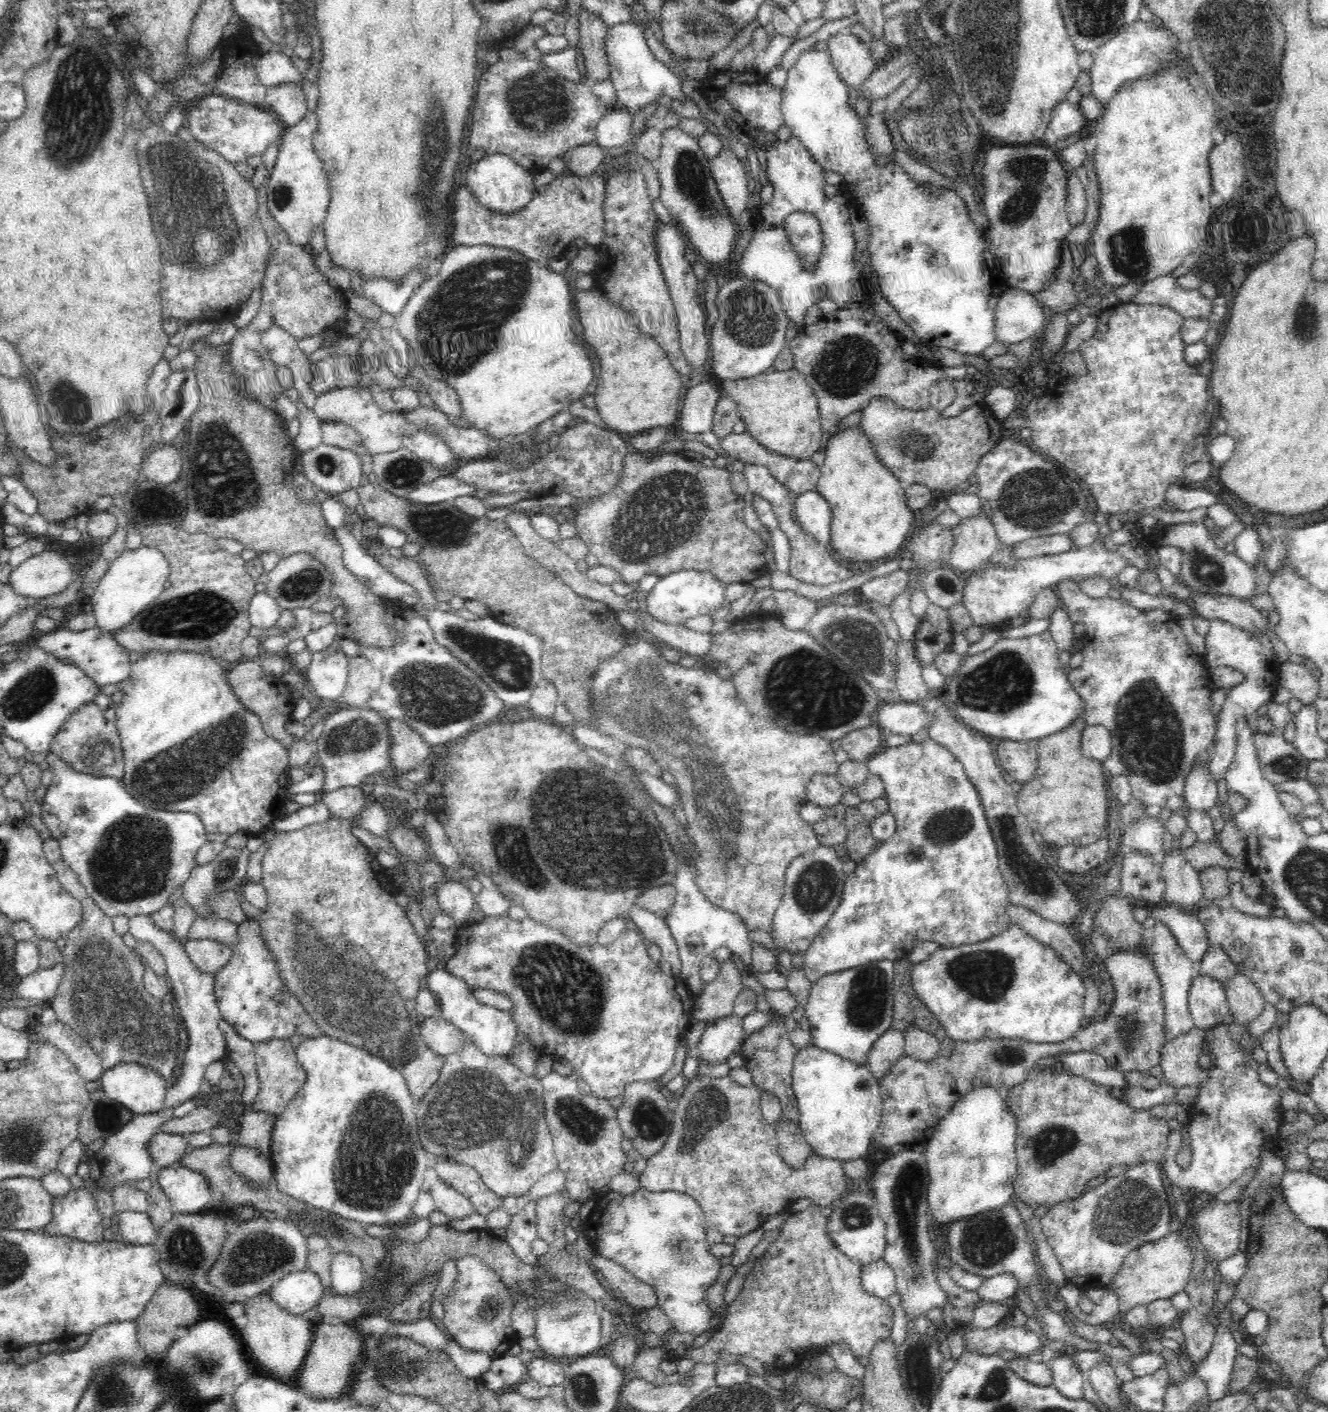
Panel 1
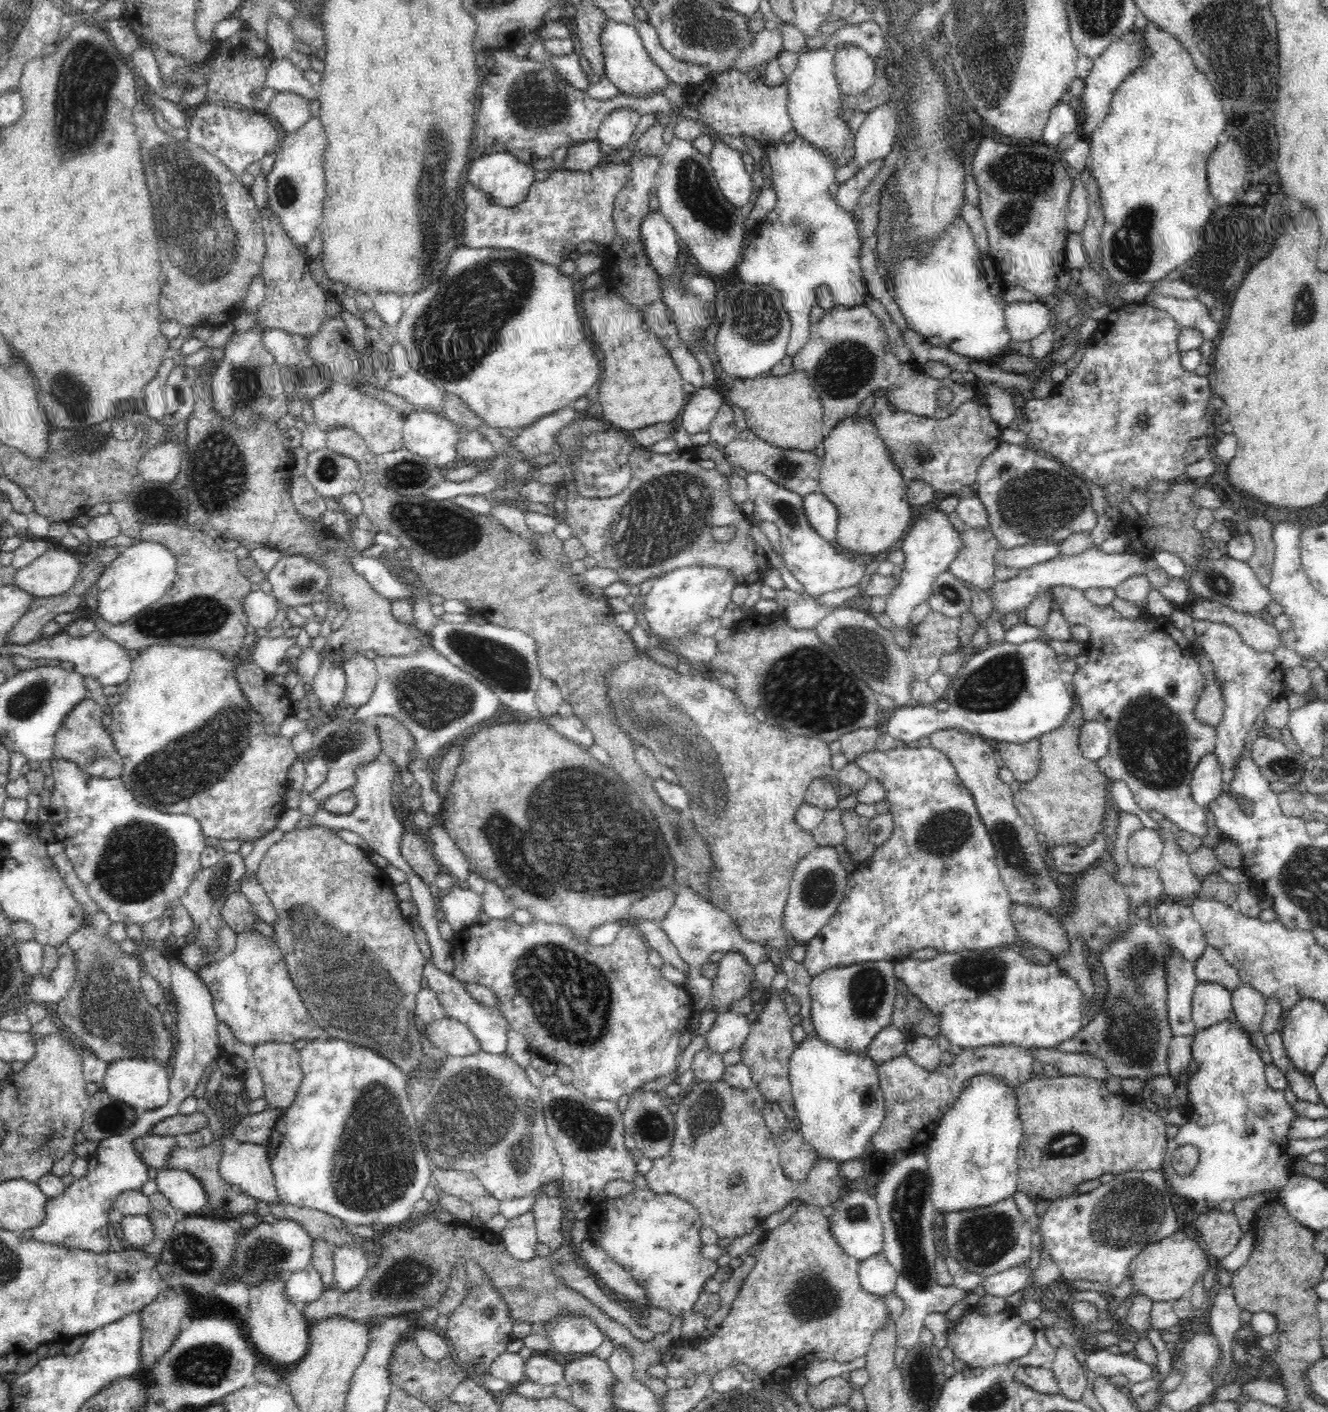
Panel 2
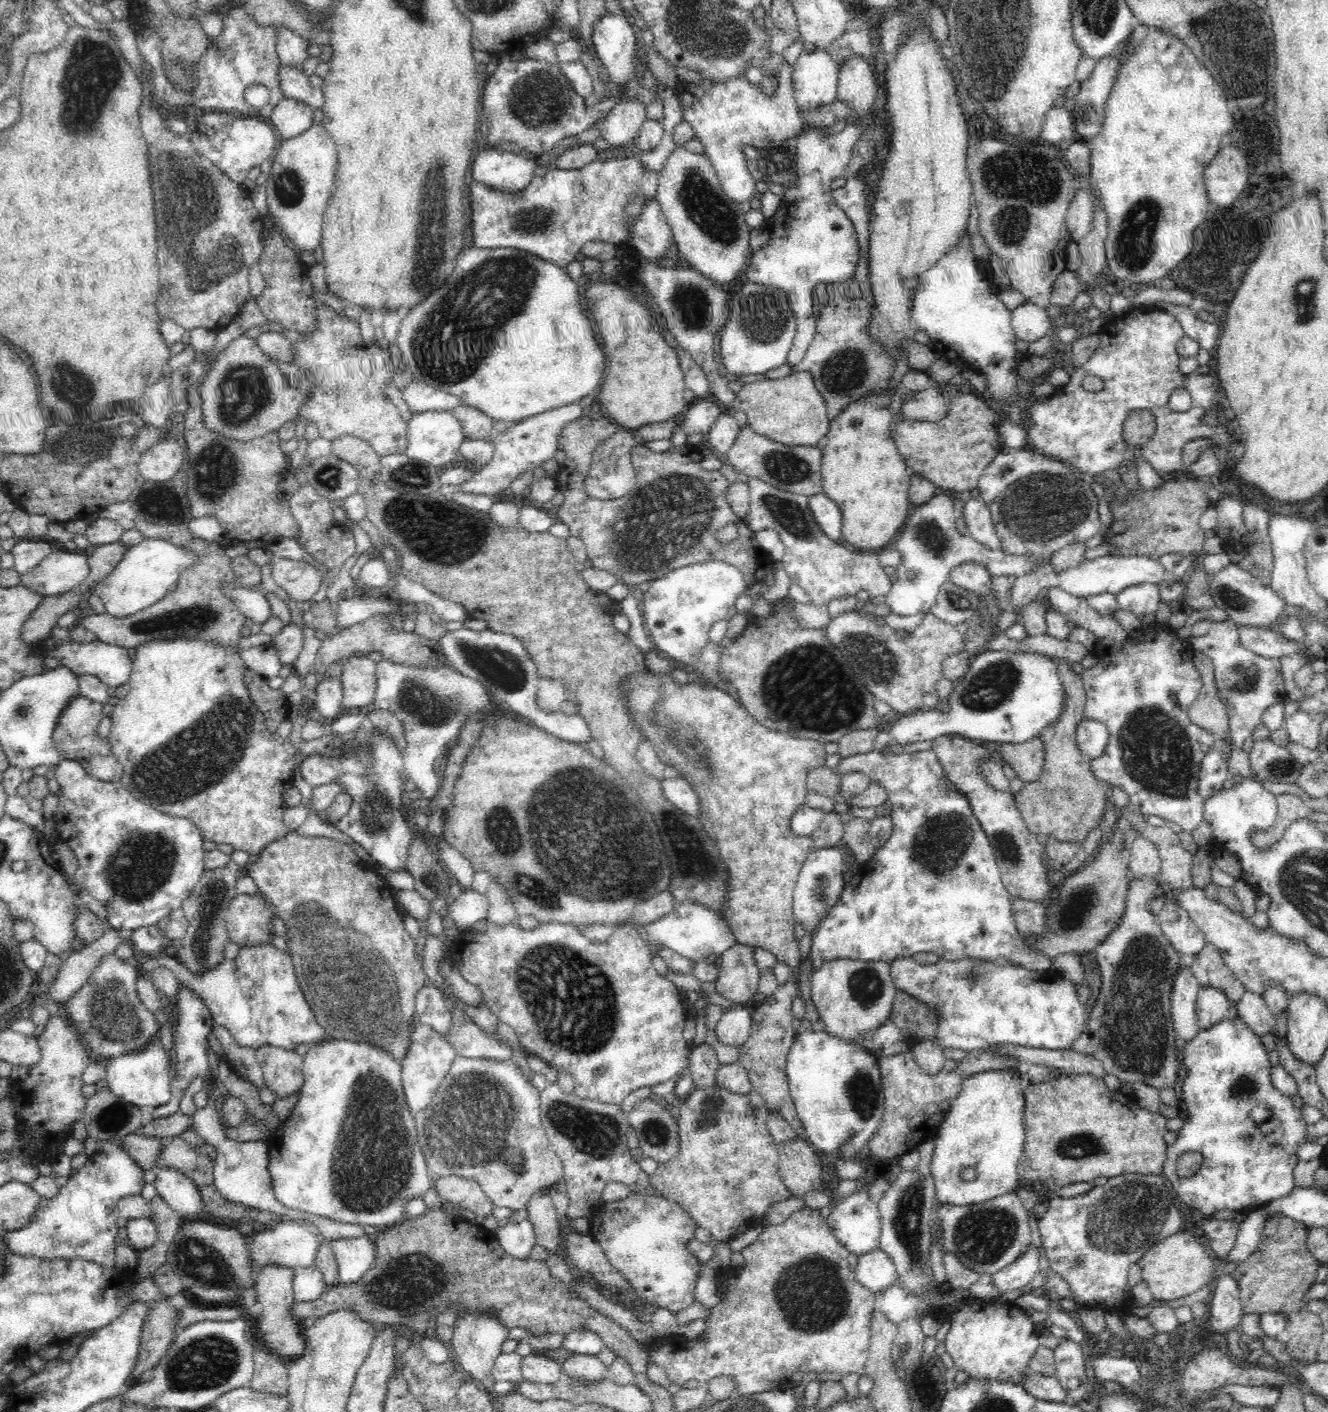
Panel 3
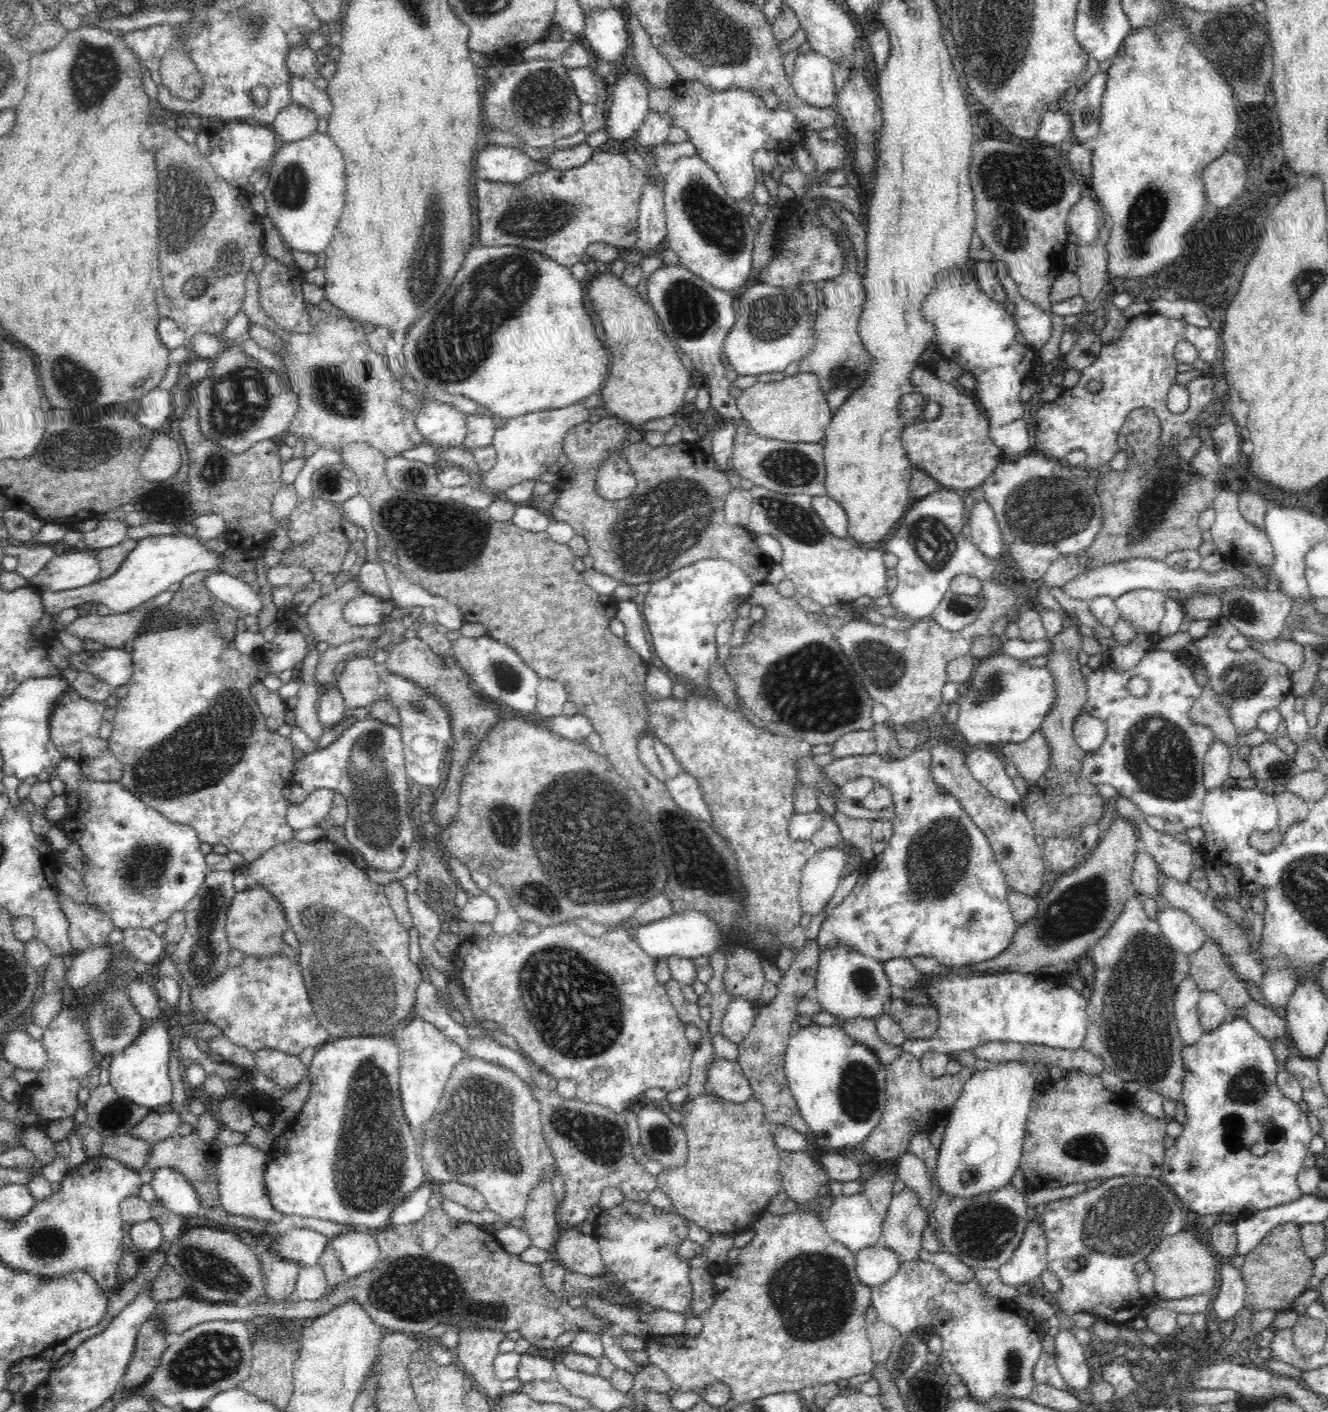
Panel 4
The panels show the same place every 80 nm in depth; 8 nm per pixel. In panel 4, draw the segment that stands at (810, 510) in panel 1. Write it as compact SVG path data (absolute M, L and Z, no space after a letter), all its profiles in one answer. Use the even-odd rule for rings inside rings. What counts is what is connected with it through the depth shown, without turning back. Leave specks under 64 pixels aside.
M826 494L812 497L812 506L830 534L843 539L848 536L848 515L840 503Z

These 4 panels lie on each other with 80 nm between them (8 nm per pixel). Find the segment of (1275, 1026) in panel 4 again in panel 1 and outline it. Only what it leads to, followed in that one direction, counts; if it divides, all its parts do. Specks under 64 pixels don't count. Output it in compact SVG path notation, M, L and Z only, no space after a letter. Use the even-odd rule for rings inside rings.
M1236 972L1226 984L1222 983L1229 1013L1232 1014L1233 1022L1238 1024L1250 1024L1263 1013L1264 1008L1268 1005L1260 989L1247 976Z

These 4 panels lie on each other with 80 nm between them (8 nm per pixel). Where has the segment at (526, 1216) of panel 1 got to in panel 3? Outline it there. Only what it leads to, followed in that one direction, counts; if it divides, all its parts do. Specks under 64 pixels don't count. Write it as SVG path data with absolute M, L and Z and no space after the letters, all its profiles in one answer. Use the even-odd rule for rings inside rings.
M530 1220L521 1222L508 1222L496 1231L499 1244L510 1256L518 1259L527 1258L528 1251L536 1246L536 1236L534 1227L530 1225Z

